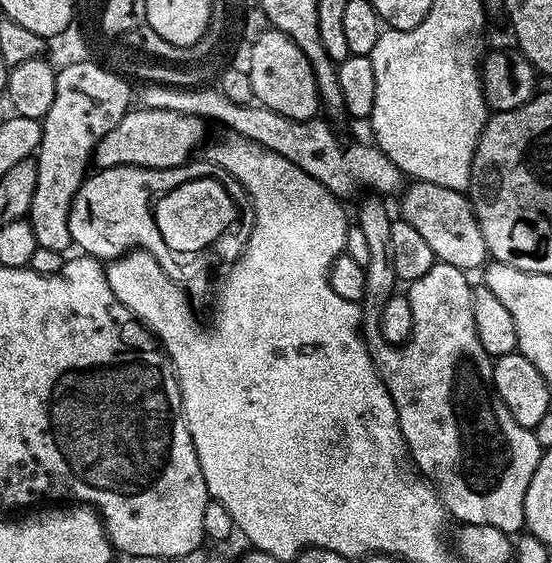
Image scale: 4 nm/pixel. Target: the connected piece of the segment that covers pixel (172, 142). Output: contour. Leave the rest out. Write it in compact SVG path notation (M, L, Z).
M131 108L123 116L123 120L119 120L119 124L115 124L115 128L111 128L111 132L103 136L103 140L99 140L99 144L93 149L91 162L94 167L102 170L116 166L142 166L152 170L184 166L190 161L192 154L189 153L206 141L205 126L207 127L206 119L183 116L183 112Z

